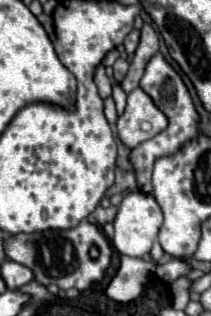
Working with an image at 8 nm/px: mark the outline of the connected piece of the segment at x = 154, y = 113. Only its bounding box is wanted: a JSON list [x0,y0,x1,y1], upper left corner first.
[117,87,167,149]

